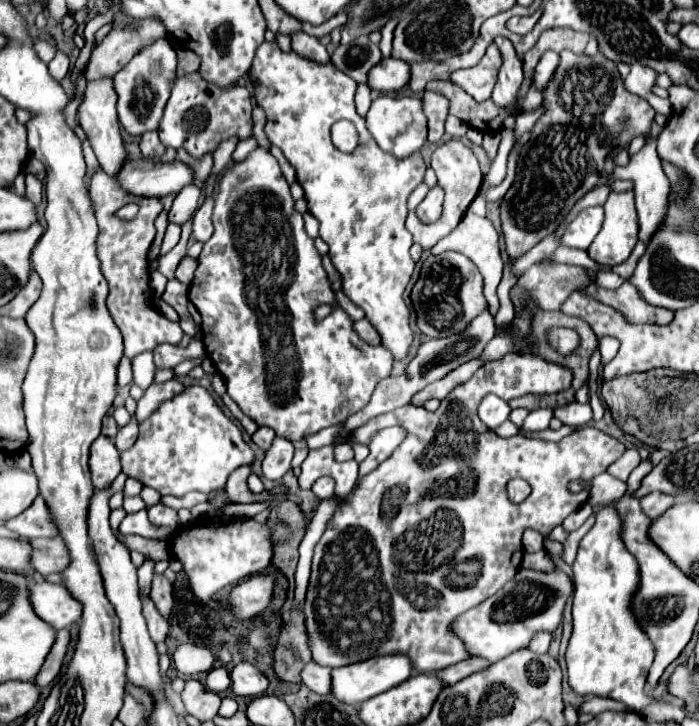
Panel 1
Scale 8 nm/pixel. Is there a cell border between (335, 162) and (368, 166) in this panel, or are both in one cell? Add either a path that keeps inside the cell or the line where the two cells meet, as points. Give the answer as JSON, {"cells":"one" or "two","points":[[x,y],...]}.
{"cells":"one","points":[[352,161]]}

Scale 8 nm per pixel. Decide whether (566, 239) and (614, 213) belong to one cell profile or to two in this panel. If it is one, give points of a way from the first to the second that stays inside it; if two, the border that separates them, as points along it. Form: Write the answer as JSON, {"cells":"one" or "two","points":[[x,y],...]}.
{"cells":"two","points":[[587,251],[593,240],[597,237],[597,234],[601,231],[604,222],[603,207]]}

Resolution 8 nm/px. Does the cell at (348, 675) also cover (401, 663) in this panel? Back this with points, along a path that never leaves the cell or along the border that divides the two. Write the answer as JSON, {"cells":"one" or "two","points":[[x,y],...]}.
{"cells":"one","points":[[347,677]]}

